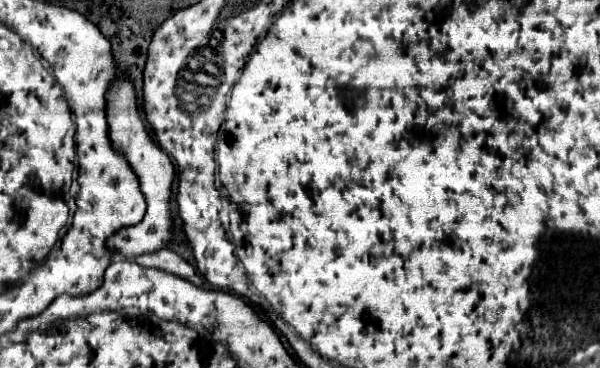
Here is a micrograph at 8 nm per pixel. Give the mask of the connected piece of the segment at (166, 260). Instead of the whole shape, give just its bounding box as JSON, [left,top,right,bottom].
[136,250,204,286]

